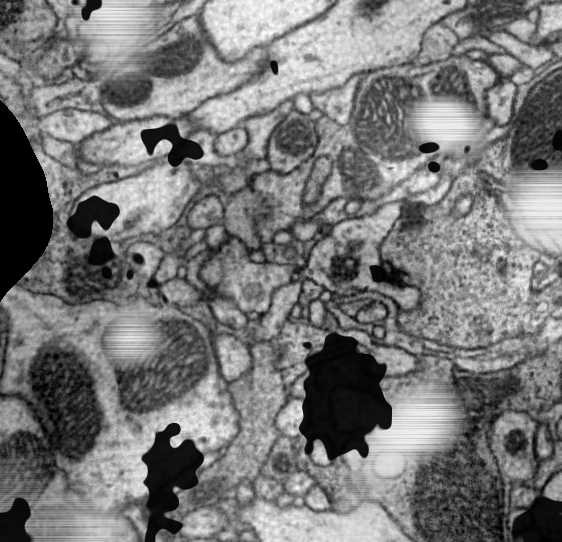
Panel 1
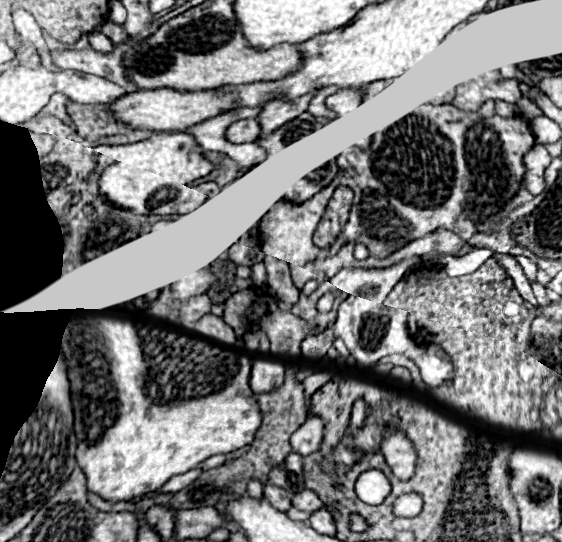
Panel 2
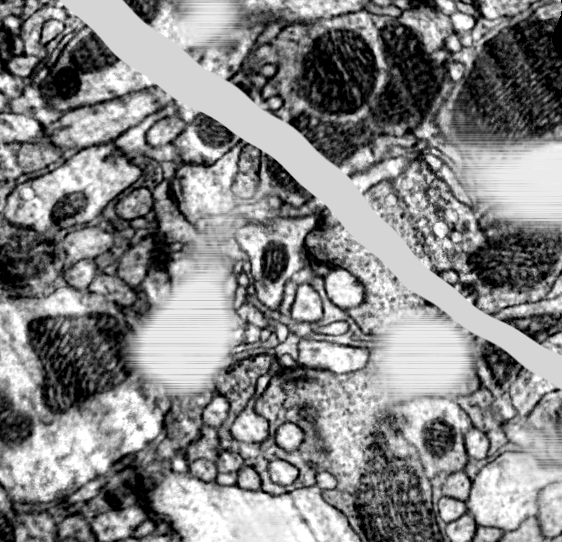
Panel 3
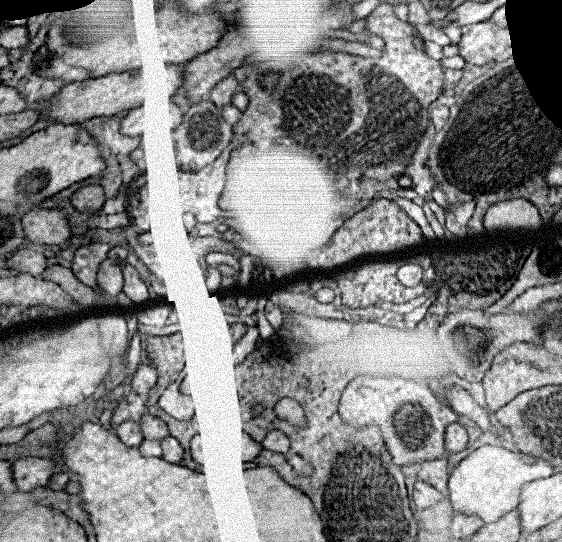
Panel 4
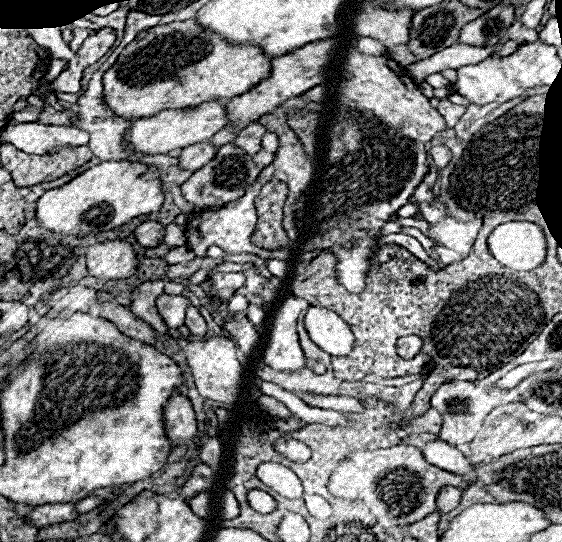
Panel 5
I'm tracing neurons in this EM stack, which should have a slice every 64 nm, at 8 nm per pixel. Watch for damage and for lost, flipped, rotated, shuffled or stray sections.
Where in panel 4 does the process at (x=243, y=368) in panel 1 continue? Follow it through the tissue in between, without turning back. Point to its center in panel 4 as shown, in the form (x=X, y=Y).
(x=113, y=326)

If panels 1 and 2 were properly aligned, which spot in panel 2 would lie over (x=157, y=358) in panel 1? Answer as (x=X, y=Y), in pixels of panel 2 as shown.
(x=188, y=358)

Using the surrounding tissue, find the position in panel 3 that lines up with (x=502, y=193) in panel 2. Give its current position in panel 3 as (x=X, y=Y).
(x=421, y=82)

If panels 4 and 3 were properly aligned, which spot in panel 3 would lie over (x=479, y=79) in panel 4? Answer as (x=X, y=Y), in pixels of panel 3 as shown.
(x=495, y=35)

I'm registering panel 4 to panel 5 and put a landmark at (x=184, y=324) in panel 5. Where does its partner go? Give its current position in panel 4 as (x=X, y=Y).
(x=125, y=289)

